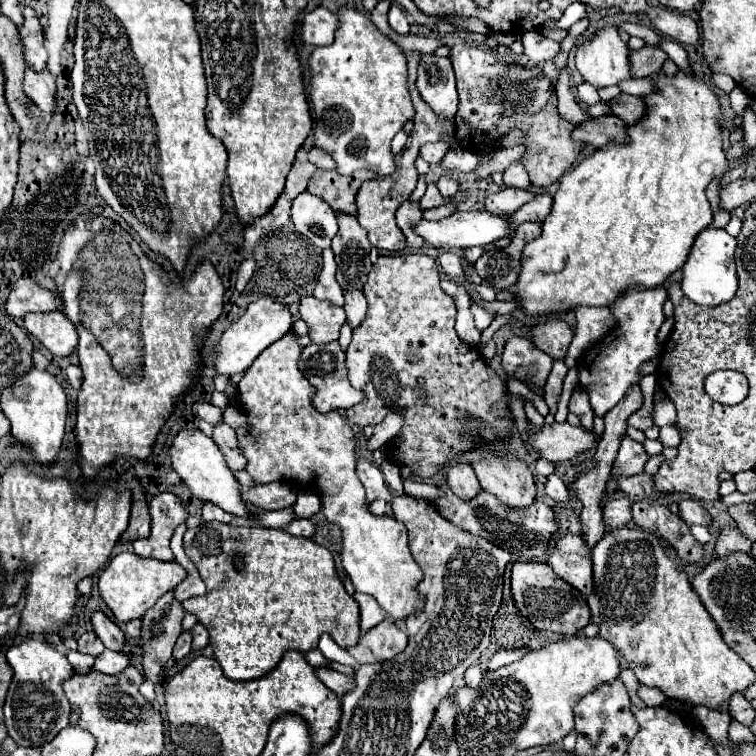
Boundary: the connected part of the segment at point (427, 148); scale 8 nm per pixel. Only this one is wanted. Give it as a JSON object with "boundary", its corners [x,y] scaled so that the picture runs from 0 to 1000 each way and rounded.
{"boundary":[[[589,187],[562,189],[562,192],[557,194],[554,205],[557,205],[562,213],[567,213],[567,216],[581,216],[581,213],[589,208],[589,202],[591,202],[594,197],[597,197],[597,194],[594,194],[594,189],[589,189]]]}

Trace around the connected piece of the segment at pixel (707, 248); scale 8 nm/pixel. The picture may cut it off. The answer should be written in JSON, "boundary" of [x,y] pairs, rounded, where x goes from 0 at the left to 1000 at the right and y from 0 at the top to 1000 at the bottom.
{"boundary":[[[938,298],[938,303],[930,303],[922,311],[922,319],[909,340],[909,348],[903,351],[903,369],[901,382],[911,396],[922,403],[951,403],[970,396],[975,385],[975,358],[972,358],[972,313],[967,313],[959,303],[948,303]]]}

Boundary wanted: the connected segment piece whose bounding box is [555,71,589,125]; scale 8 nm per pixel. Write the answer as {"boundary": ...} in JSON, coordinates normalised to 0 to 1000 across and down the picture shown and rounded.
{"boundary":[[[745,94],[739,99],[739,107],[737,107],[737,115],[734,115],[734,123],[737,123],[737,144],[739,144],[739,152],[745,152],[747,160],[755,160],[755,163],[771,163],[776,160],[776,149],[766,142],[766,136],[761,134],[761,126],[753,120],[753,97]]]}

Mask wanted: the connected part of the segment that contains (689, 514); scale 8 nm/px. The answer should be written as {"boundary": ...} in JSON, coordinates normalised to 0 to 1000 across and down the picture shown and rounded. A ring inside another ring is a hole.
{"boundary":[[[901,660],[898,663],[898,684],[909,692],[909,694],[917,694],[917,692],[925,692],[925,694],[938,694],[940,684],[935,681],[935,676],[930,673],[930,668],[922,663],[922,660]]]}

